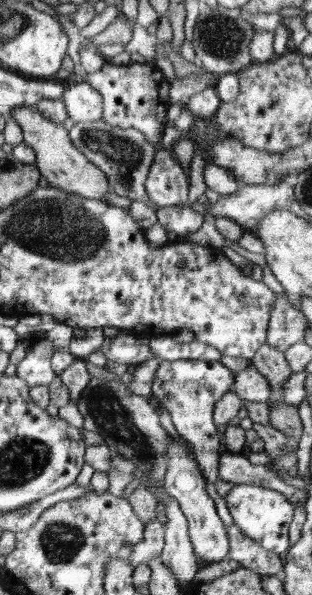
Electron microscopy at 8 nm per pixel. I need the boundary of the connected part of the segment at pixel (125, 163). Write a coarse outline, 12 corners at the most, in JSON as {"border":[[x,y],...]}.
{"border":[[100,118],[69,128],[110,192],[154,208],[145,182],[157,150]]}

